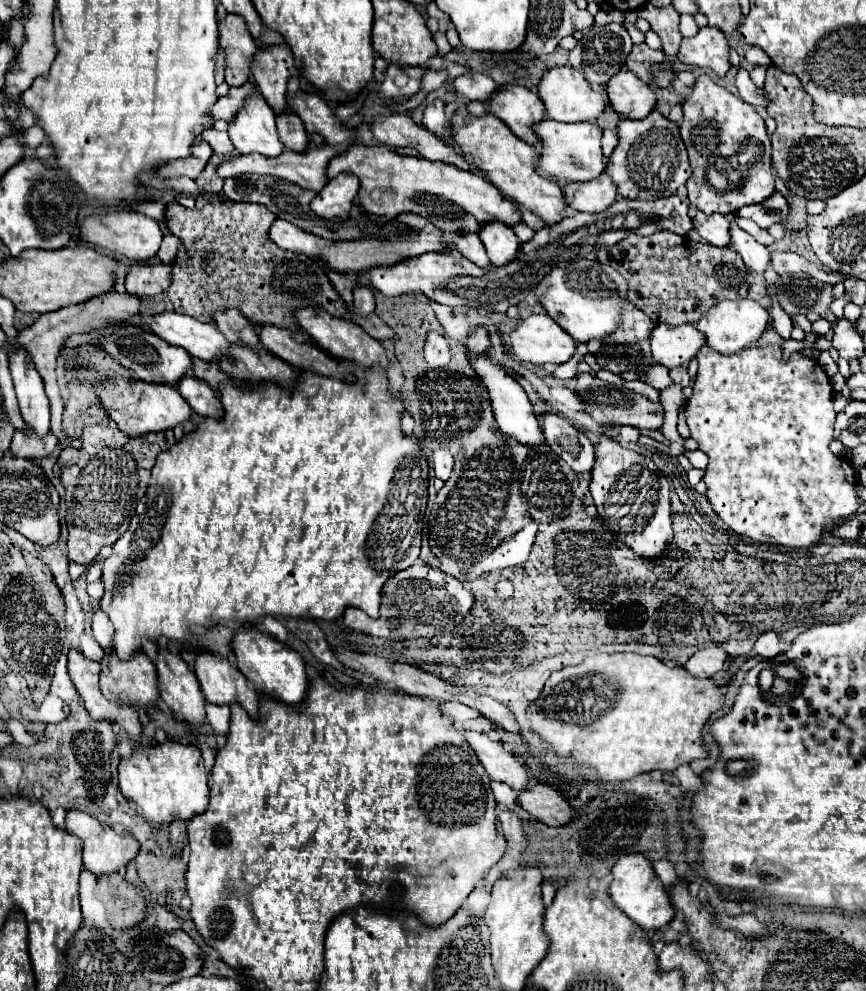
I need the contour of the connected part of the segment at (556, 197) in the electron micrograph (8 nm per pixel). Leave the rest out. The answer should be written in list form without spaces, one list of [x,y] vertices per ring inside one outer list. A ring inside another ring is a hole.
[[[454,113],[450,119],[450,127],[452,127],[454,143],[466,155],[472,155],[470,157],[472,163],[488,177],[488,181],[492,181],[492,185],[496,185],[504,195],[508,195],[510,199],[518,201],[520,205],[524,205],[526,209],[542,217],[548,225],[556,225],[556,221],[562,221],[566,205],[564,205],[564,193],[560,185],[550,179],[540,177],[534,171],[536,149],[524,143],[522,139],[518,139],[506,127],[506,123],[502,123],[498,117],[490,113],[482,117],[474,117],[474,115],[462,117],[460,113]]]

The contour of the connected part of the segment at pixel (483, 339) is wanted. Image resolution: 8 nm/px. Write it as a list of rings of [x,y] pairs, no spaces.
[[[484,327],[470,329],[470,333],[468,333],[468,345],[466,345],[468,359],[470,359],[472,369],[482,379],[482,383],[486,385],[486,389],[490,393],[492,411],[494,411],[494,417],[496,417],[496,423],[498,423],[500,431],[506,433],[506,435],[510,435],[510,437],[516,437],[516,441],[520,441],[524,445],[540,445],[540,443],[544,443],[542,433],[540,433],[540,427],[538,427],[538,419],[536,419],[536,415],[532,411],[532,405],[528,401],[526,391],[518,385],[518,381],[512,375],[508,375],[504,371],[504,367],[500,367],[498,363],[490,361],[490,357],[488,357],[490,345],[492,343],[490,343],[488,331]]]

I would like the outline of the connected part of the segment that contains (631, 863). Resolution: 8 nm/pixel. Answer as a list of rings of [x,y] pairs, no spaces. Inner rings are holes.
[[[626,855],[620,857],[620,861],[612,869],[614,881],[610,885],[610,897],[616,903],[618,909],[622,909],[634,923],[638,923],[646,931],[658,931],[664,925],[668,925],[674,919],[674,907],[670,905],[670,895],[664,887],[664,883],[654,873],[652,861],[644,855]]]

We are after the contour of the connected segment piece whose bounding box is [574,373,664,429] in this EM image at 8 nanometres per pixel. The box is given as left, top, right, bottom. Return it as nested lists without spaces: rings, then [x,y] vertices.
[[[580,373],[574,383],[574,391],[582,397],[586,411],[600,423],[618,423],[618,425],[632,425],[640,429],[660,429],[664,423],[664,407],[660,403],[652,403],[648,397],[638,395],[626,387],[616,387],[612,383],[604,383],[602,379]]]

